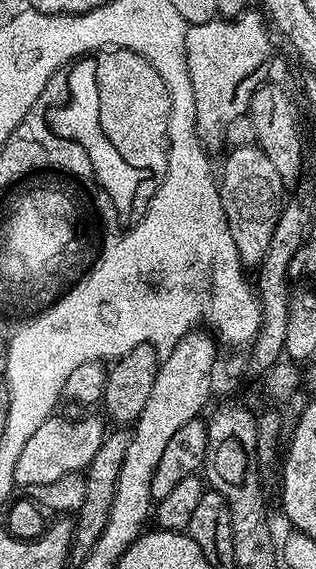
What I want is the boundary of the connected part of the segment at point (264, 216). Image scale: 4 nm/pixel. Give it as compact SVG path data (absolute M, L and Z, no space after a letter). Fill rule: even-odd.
M256 144L232 148L224 165L218 168L220 201L224 207L224 217L230 230L230 238L238 250L240 260L246 266L258 266L270 247L274 226L286 203L286 185L274 167L274 162Z

